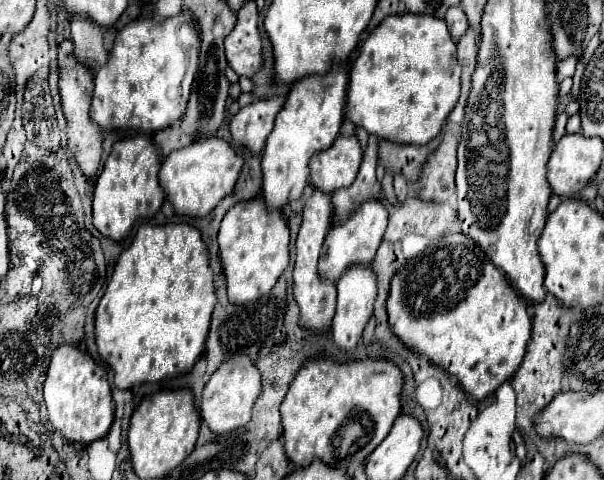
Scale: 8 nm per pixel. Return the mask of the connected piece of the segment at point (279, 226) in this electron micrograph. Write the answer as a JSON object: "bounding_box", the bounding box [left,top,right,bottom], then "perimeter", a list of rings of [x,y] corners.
{"bounding_box":[217,199,289,305],"perimeter":[[[249,199],[233,205],[221,221],[217,241],[231,305],[245,305],[267,295],[289,265],[287,221],[281,211],[267,211],[263,199]]]}

